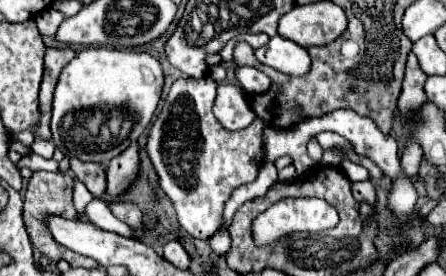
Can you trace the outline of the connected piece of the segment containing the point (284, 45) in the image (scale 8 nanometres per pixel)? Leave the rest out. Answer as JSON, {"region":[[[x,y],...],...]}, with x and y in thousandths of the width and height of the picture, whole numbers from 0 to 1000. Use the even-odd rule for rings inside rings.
{"region":[[[614,130],[596,167],[578,174],[574,210],[587,232],[610,239],[614,254],[646,275],[682,275],[682,261],[695,254],[691,181],[632,130]]]}

